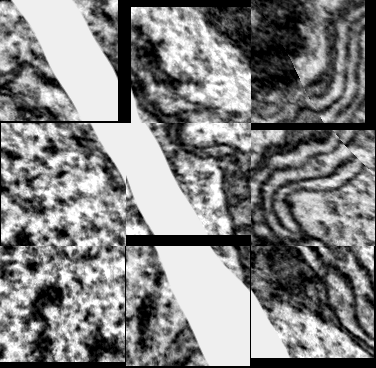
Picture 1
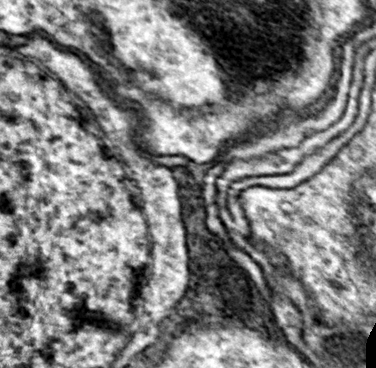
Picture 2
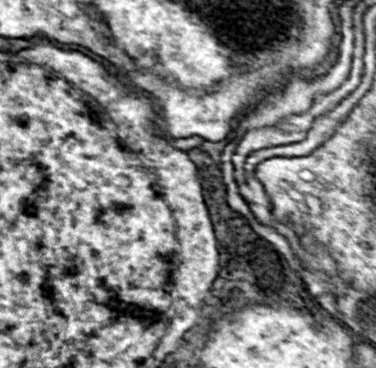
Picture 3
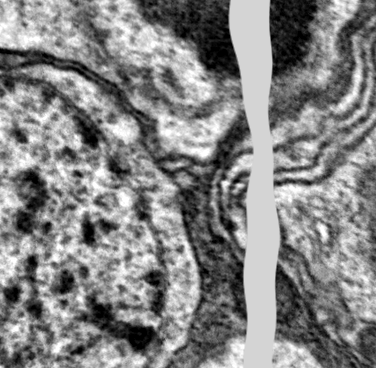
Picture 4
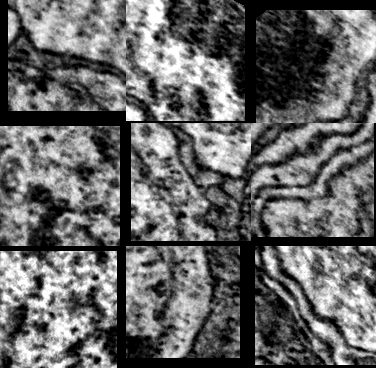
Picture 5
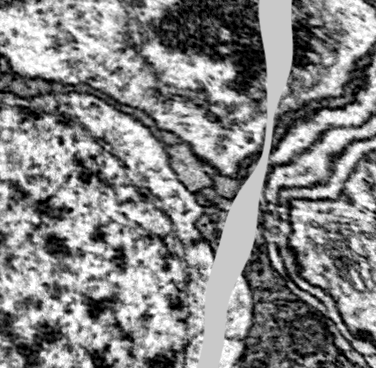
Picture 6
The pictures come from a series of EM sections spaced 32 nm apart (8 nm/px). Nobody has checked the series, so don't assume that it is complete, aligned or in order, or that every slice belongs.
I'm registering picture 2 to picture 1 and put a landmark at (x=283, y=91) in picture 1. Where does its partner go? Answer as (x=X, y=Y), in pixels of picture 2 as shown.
(x=263, y=91)

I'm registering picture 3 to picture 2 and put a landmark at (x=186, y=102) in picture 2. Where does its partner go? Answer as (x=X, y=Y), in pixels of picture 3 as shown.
(x=192, y=83)

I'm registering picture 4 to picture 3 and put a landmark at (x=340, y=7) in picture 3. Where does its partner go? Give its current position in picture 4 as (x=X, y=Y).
(x=353, y=36)

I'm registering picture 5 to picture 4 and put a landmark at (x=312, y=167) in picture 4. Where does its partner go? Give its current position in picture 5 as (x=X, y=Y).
(x=313, y=186)

